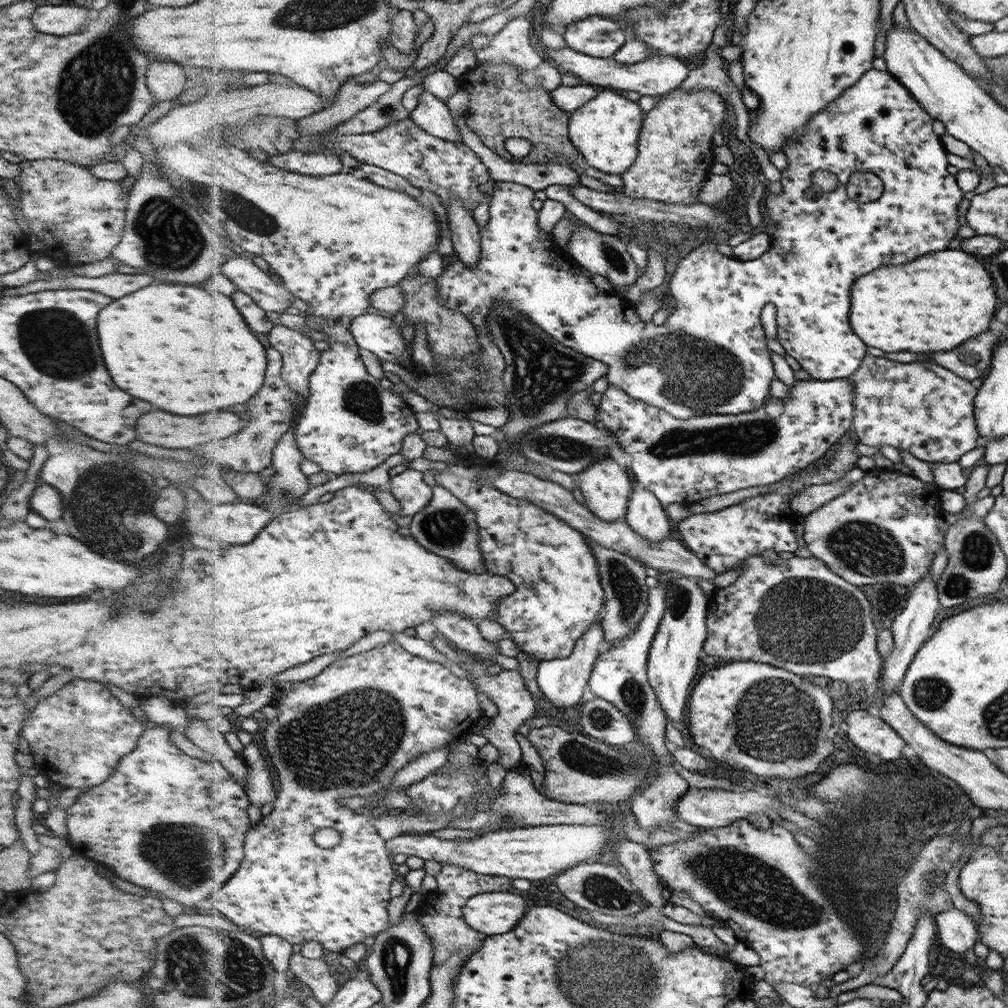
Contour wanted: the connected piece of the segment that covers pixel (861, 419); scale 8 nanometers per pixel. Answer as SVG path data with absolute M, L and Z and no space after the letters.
M865 355L864 362L857 368L853 375L848 377L848 381L854 385L855 397L853 398L853 405L856 409L856 414L853 416L852 428L856 431L860 443L870 447L880 446L894 446L899 450L906 450L912 452L912 456L919 458L926 462L942 462L952 463L958 462L962 454L966 454L968 450L974 450L977 445L980 444L979 428L977 420L975 419L975 399L976 399L976 388L966 380L965 377L958 376L955 371L944 368L939 364L933 363L932 361L913 361L908 364L890 360L886 357L876 357L873 355Z

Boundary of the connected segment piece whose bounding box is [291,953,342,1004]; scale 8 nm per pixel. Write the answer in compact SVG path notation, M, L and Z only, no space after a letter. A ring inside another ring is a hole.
M296 953L292 957L291 971L314 989L320 1002L330 1004L339 995L342 984L330 972L330 964L326 960L311 959Z

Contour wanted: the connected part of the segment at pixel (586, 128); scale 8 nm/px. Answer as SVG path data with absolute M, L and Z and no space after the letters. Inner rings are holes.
M605 89L571 114L570 142L585 158L588 166L602 173L621 176L637 160L636 144L640 140L644 120L638 103L628 100L624 93Z

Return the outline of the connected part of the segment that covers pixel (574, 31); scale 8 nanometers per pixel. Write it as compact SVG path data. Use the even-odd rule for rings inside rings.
M598 15L567 24L563 39L568 48L598 58L613 57L626 42L616 21Z

